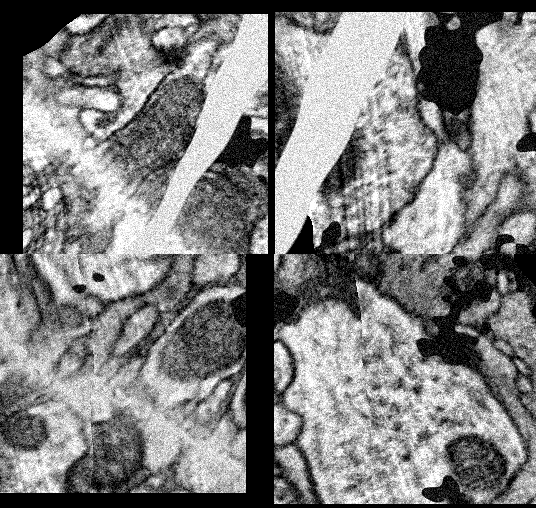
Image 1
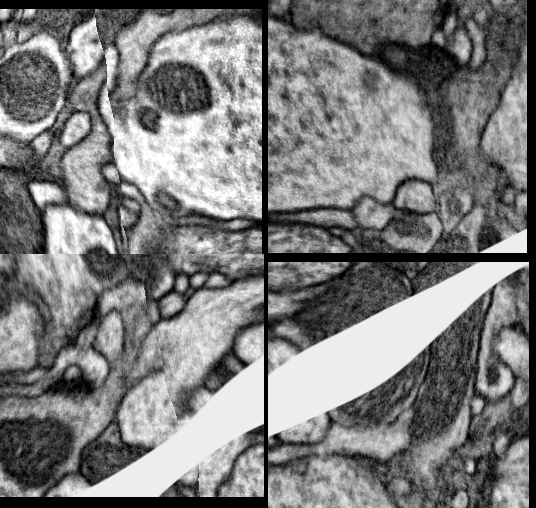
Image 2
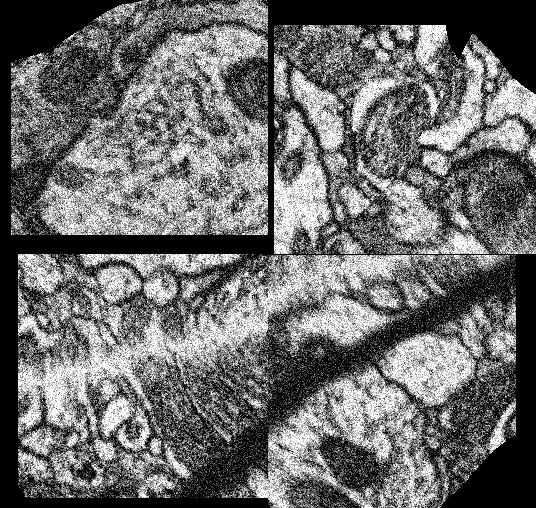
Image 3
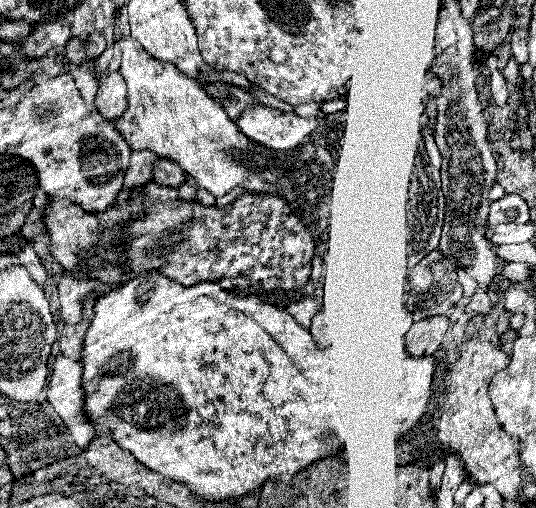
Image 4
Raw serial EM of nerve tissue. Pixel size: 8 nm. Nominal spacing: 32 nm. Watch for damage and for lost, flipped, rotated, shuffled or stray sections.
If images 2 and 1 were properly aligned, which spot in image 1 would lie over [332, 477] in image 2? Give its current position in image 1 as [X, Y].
[396, 87]

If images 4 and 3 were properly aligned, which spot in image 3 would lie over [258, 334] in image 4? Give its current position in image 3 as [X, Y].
[212, 225]

